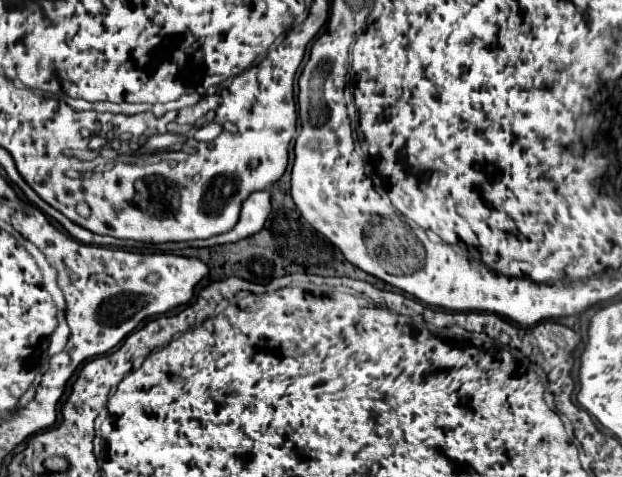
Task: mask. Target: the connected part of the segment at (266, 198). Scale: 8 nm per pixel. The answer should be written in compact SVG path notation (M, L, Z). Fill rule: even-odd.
M266 190L262 192L254 192L250 194L244 204L242 204L242 212L240 212L240 220L238 224L220 236L212 236L208 240L194 240L192 246L194 248L202 248L202 246L216 246L216 244L228 244L228 242L238 242L242 238L248 238L256 232L260 232L260 228L264 226L268 214L272 212L270 206L270 194Z

